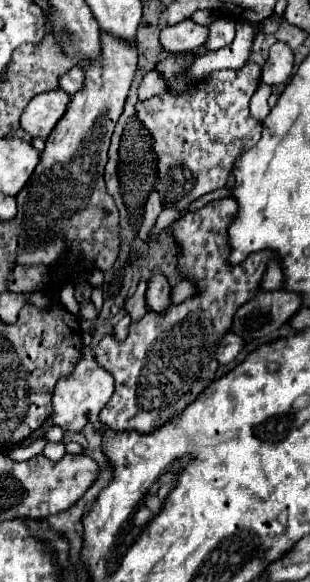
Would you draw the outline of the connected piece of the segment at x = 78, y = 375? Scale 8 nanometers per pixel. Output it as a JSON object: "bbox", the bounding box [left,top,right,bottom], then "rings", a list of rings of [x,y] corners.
{"bbox":[52,346,114,432],"rings":[[[86,346],[84,354],[76,362],[72,374],[60,378],[54,388],[54,414],[52,414],[54,424],[60,426],[62,430],[74,430],[74,432],[82,430],[88,422],[98,420],[98,414],[100,414],[102,406],[110,400],[112,392],[114,392],[112,374],[102,370],[102,366],[94,358],[94,350],[90,346]]]}

